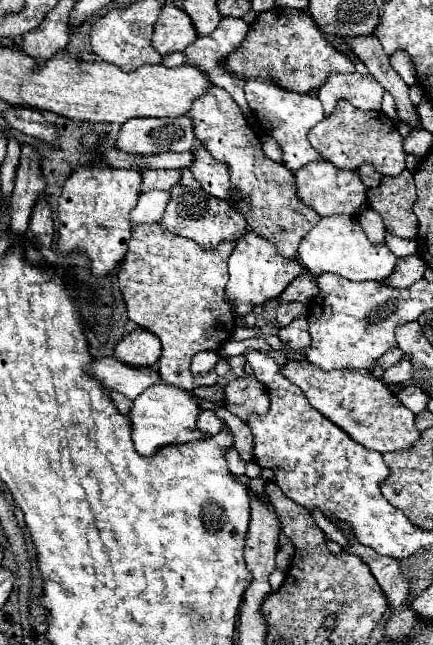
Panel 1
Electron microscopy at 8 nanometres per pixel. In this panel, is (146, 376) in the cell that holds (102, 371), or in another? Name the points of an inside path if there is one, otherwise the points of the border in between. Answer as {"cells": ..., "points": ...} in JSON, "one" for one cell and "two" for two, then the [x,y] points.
{"cells":"one","points":[[124,377]]}

